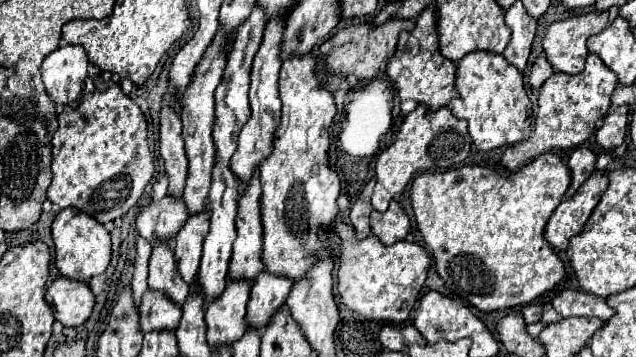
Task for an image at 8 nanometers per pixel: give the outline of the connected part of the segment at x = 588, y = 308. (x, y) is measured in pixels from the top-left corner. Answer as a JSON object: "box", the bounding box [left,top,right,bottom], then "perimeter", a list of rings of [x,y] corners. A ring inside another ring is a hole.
{"box":[552,289,614,321],"perimeter":[[[564,289],[554,297],[552,305],[562,317],[600,317],[602,321],[608,321],[614,315],[614,309],[608,307],[604,297],[584,291]]]}

